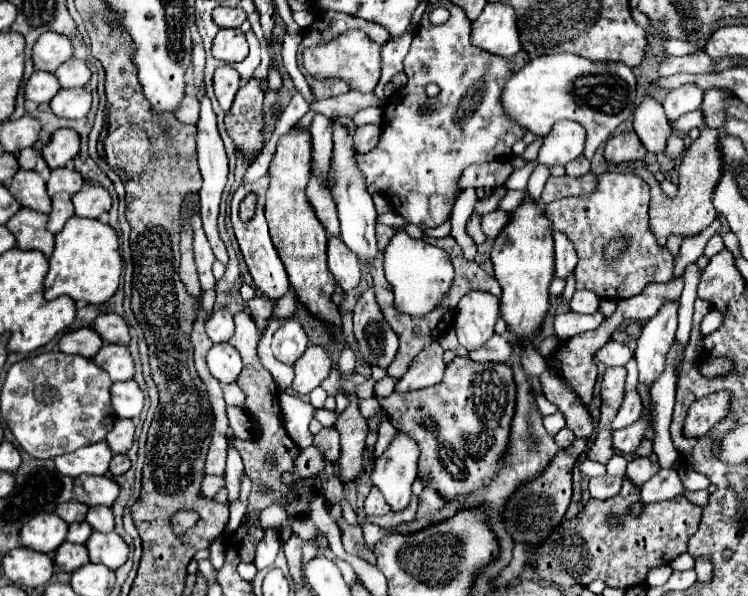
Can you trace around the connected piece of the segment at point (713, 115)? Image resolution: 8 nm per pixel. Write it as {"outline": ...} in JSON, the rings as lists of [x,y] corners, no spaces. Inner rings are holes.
{"outline":[[[706,90],[704,92],[704,100],[702,100],[702,114],[704,114],[704,122],[708,128],[718,128],[724,124],[724,100],[726,96],[730,96],[730,92],[724,90]]]}

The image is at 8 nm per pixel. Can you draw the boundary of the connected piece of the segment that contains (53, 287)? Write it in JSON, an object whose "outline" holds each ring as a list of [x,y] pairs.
{"outline":[[[72,216],[56,234],[54,252],[48,258],[48,274],[44,278],[44,298],[70,296],[72,300],[86,300],[88,304],[104,304],[118,290],[122,274],[122,258],[118,252],[118,236],[100,220]]]}

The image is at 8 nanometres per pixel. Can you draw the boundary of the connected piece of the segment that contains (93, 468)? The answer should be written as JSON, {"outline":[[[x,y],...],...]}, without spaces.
{"outline":[[[96,442],[72,454],[56,456],[54,464],[56,470],[60,470],[60,474],[76,478],[80,474],[106,474],[110,460],[112,460],[112,452],[108,450],[108,444]]]}

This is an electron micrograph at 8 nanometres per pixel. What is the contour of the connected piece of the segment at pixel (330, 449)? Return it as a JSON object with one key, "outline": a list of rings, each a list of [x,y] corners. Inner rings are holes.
{"outline":[[[324,428],[320,434],[316,434],[314,446],[322,450],[326,460],[330,460],[332,464],[338,462],[338,458],[340,458],[340,436],[334,428]]]}

